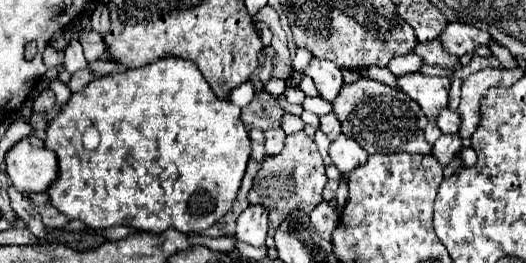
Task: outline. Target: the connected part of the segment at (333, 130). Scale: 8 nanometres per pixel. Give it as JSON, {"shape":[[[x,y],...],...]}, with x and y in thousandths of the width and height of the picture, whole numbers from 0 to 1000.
{"shape":[[[622,433],[622,441],[606,449],[606,456],[610,456],[610,494],[618,502],[618,517],[625,532],[637,532],[648,510],[648,479],[644,479],[644,456],[641,456],[637,433]]]}

